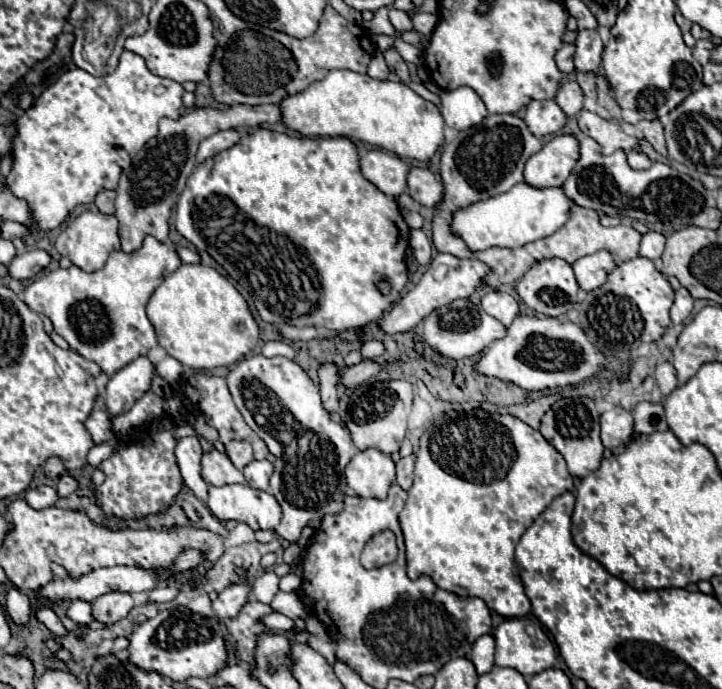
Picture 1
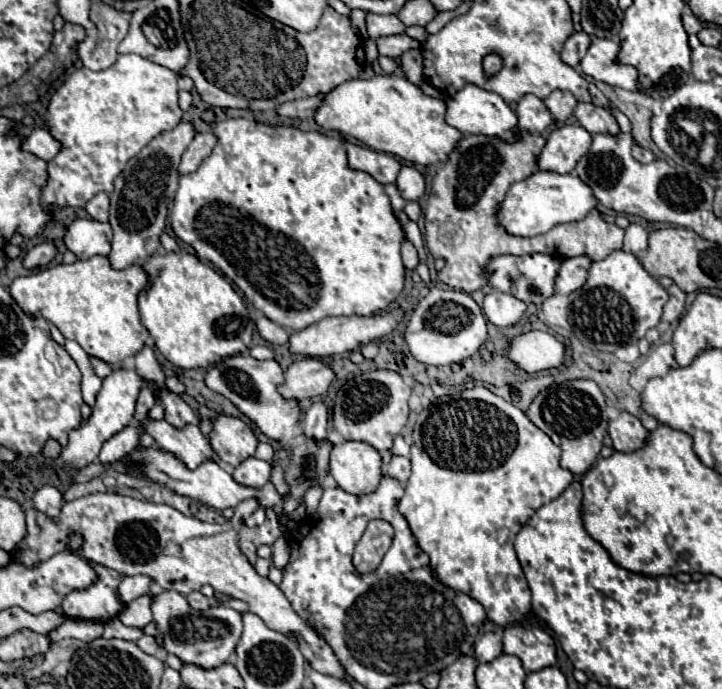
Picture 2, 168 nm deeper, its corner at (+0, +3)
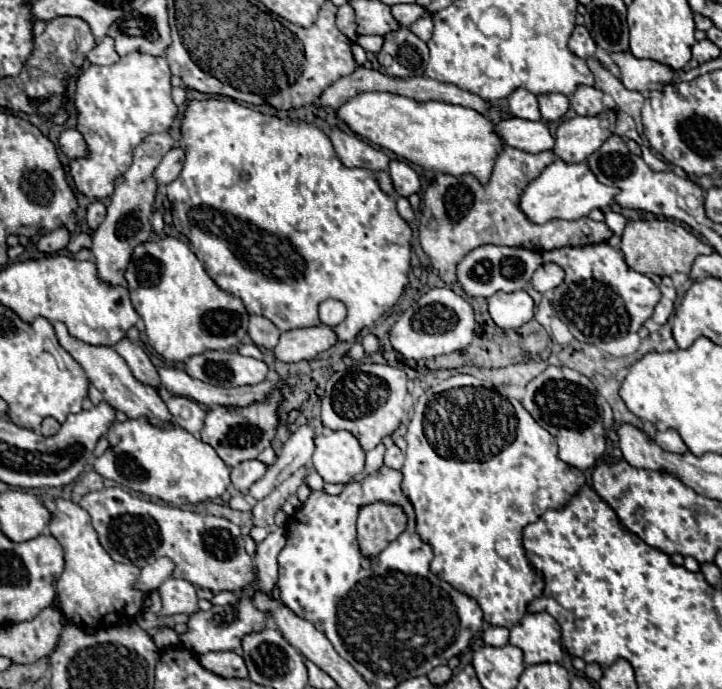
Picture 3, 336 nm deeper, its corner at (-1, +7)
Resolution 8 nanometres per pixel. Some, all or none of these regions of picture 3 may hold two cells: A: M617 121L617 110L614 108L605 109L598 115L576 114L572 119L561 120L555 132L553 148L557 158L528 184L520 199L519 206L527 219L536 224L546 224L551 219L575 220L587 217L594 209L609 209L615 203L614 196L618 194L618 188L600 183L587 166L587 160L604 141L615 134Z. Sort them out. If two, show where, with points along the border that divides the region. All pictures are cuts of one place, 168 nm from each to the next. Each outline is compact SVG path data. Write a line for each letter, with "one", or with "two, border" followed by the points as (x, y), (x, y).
A: two, border (557, 158), (561, 158), (566, 162), (586, 162)

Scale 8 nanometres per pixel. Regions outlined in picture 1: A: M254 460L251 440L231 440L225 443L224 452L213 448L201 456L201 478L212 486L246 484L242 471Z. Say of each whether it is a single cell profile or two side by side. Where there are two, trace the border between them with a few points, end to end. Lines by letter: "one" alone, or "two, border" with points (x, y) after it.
A: two, border (224, 452), (232, 462), (242, 470)

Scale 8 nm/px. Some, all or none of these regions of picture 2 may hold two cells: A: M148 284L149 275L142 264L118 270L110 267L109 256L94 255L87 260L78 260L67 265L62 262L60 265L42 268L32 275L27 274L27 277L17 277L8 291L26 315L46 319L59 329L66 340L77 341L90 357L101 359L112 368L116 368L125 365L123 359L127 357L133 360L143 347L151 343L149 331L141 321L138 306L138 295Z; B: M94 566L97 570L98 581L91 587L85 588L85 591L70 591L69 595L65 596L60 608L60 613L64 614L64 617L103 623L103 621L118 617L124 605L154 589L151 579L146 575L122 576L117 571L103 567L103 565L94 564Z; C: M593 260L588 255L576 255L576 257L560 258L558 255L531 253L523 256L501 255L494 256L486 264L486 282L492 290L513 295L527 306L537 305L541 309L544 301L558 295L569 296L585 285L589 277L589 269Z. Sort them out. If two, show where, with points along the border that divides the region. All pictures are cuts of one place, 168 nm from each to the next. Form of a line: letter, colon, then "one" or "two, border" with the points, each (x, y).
A: one
B: two, border (122, 576), (115, 592), (116, 597), (123, 606)
C: two, border (562, 258), (553, 284), (556, 293)

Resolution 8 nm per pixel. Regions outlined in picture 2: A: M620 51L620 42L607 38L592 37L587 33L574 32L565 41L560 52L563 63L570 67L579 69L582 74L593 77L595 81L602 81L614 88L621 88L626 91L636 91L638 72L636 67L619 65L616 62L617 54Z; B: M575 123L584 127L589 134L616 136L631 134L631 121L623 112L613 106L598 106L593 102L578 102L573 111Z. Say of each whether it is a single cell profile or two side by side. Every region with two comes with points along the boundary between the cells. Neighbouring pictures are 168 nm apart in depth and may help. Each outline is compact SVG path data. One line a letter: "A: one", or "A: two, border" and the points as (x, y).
A: two, border (592, 37), (580, 59), (579, 68)
B: two, border (603, 107), (613, 116), (618, 128), (622, 132)

